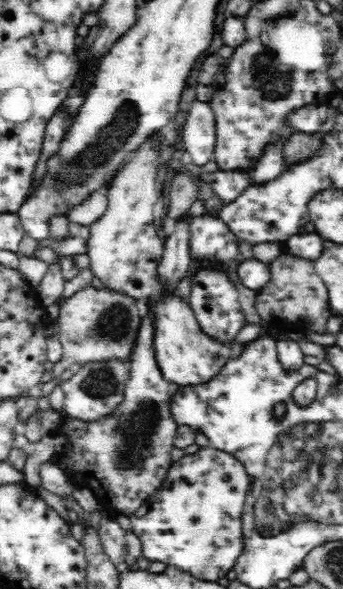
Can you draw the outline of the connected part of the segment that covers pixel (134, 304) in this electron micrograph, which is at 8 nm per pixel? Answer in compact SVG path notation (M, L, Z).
M88 285L67 298L59 310L58 318L59 340L67 360L57 361L52 376L60 376L71 364L76 367L87 361L102 361L111 357L128 358L145 306L143 299L136 299L107 286L95 288Z

